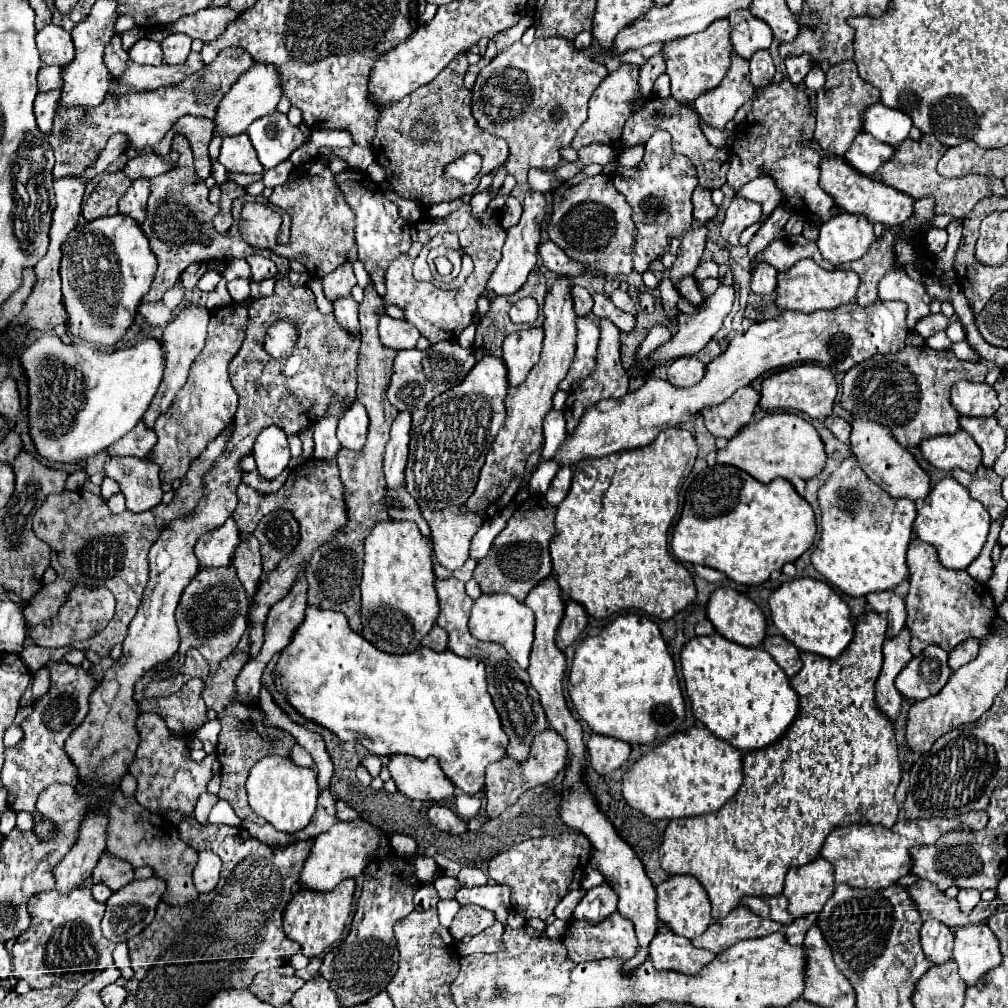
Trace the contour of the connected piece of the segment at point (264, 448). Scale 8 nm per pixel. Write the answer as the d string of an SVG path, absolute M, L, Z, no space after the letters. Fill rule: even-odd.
M271 425L265 427L259 437L255 439L255 453L257 461L257 471L265 479L273 479L279 473L285 471L289 463L289 445L287 445L287 435L281 427Z

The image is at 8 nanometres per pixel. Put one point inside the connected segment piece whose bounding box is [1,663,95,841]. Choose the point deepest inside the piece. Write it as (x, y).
(39, 760)

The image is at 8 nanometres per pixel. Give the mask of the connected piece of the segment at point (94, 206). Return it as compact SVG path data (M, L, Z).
M123 169L115 173L103 173L95 179L89 197L85 199L81 207L81 215L85 221L93 221L97 217L109 215L109 207L117 207L117 199L123 197L123 193L131 187L133 181L125 177Z

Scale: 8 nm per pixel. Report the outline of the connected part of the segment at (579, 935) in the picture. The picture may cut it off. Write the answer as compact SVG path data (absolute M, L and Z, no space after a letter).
M613 913L599 925L591 925L585 921L575 921L571 919L567 925L567 933L563 939L569 959L575 963L585 963L585 961L595 961L595 959L605 959L605 957L617 957L621 961L631 959L639 951L639 943L635 937L633 923L629 919L623 919L619 913Z

